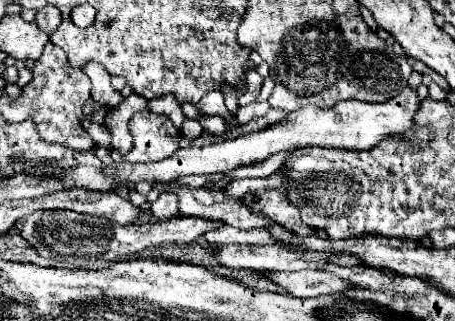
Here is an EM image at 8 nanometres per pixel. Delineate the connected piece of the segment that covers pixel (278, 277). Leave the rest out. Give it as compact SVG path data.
M275 271L269 273L271 281L285 291L289 291L293 297L319 297L329 293L345 293L349 289L355 289L353 283L329 273L329 271Z

